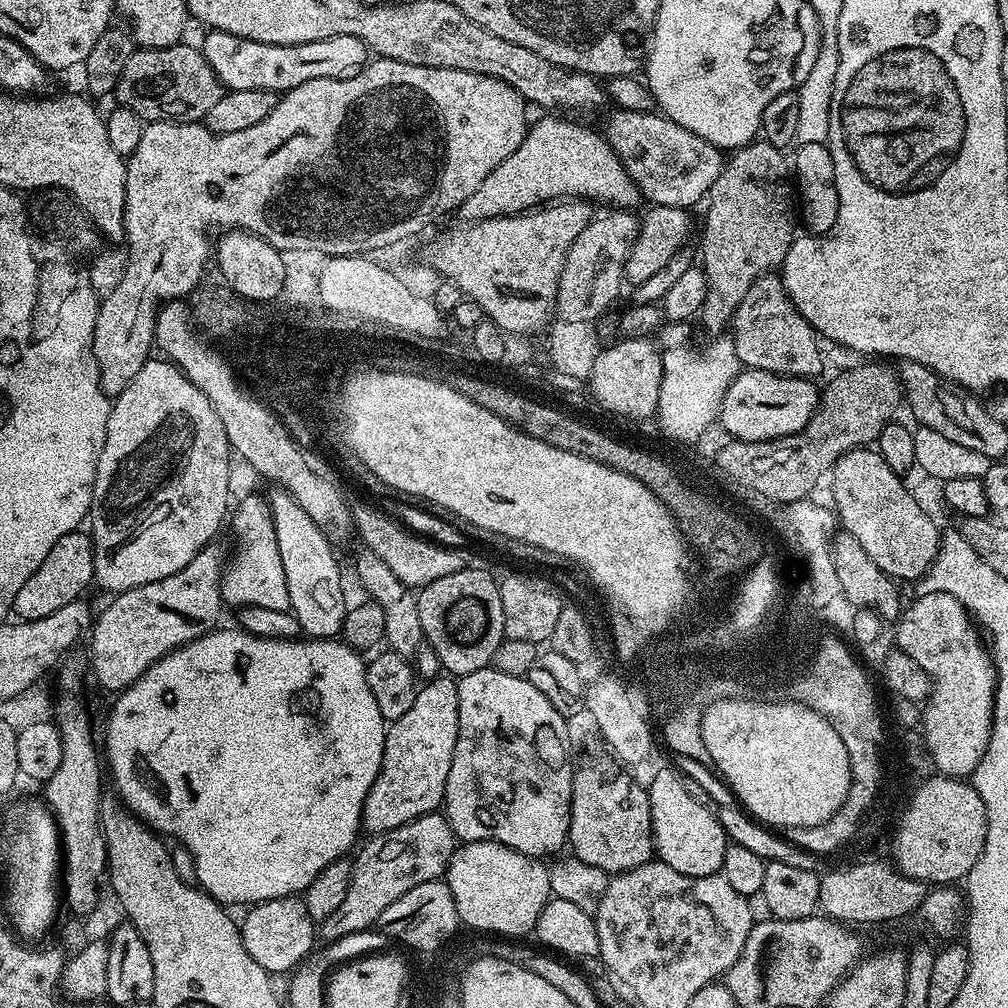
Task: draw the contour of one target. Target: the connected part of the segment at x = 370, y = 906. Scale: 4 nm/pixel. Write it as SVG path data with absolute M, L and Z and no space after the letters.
M435 811L389 832L373 835L362 844L359 845L360 853L358 848L352 860L350 890L346 890L342 906L319 925L319 935L325 941L371 929L379 921L382 910L386 910L390 902L398 902L406 890L414 890L414 886L422 886L422 882L441 879L448 871L458 839L447 817Z

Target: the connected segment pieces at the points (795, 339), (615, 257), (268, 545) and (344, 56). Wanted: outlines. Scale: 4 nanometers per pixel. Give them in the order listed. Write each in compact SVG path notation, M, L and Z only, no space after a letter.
M765 274L757 277L733 314L730 335L744 368L766 370L776 376L805 378L816 378L824 368L818 333L808 325L806 318L802 318L779 275Z
M608 210L605 216L597 215L578 234L574 246L564 259L562 274L558 278L555 315L566 323L593 323L620 296L620 287L625 287L624 267L628 261L628 250L636 233L640 231L640 220L632 210Z
M248 496L240 505L235 505L230 516L230 528L240 539L240 553L236 561L225 567L220 577L220 595L225 605L248 605L265 607L267 610L289 611L292 607L286 586L286 574L282 570L282 554L278 554L278 538L274 534L272 511L267 499L261 496Z
M217 32L207 33L202 51L206 62L214 70L216 79L227 91L262 90L283 94L310 78L340 78L359 72L370 60L370 49L361 40L353 36L335 36L322 38L318 42L278 46L266 42L250 42L234 34Z

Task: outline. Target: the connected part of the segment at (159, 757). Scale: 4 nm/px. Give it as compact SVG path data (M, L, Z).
M236 626L223 628L199 636L166 654L113 699L116 701L108 712L106 768L112 771L115 795L143 824L161 837L173 836L177 845L190 850L199 887L225 906L251 906L261 904L263 900L303 894L330 862L347 857L353 851L356 835L362 832L364 803L382 766L386 721L367 684L365 657L360 657L363 655L343 639L276 639L254 636Z

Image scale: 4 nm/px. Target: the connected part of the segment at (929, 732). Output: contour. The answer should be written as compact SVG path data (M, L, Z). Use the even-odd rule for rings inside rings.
M945 592L921 593L895 621L895 647L910 654L932 680L932 693L922 708L922 743L932 756L935 771L953 778L968 778L978 762L982 762L982 754L986 754L990 742L996 667L992 665L981 629L958 598Z

